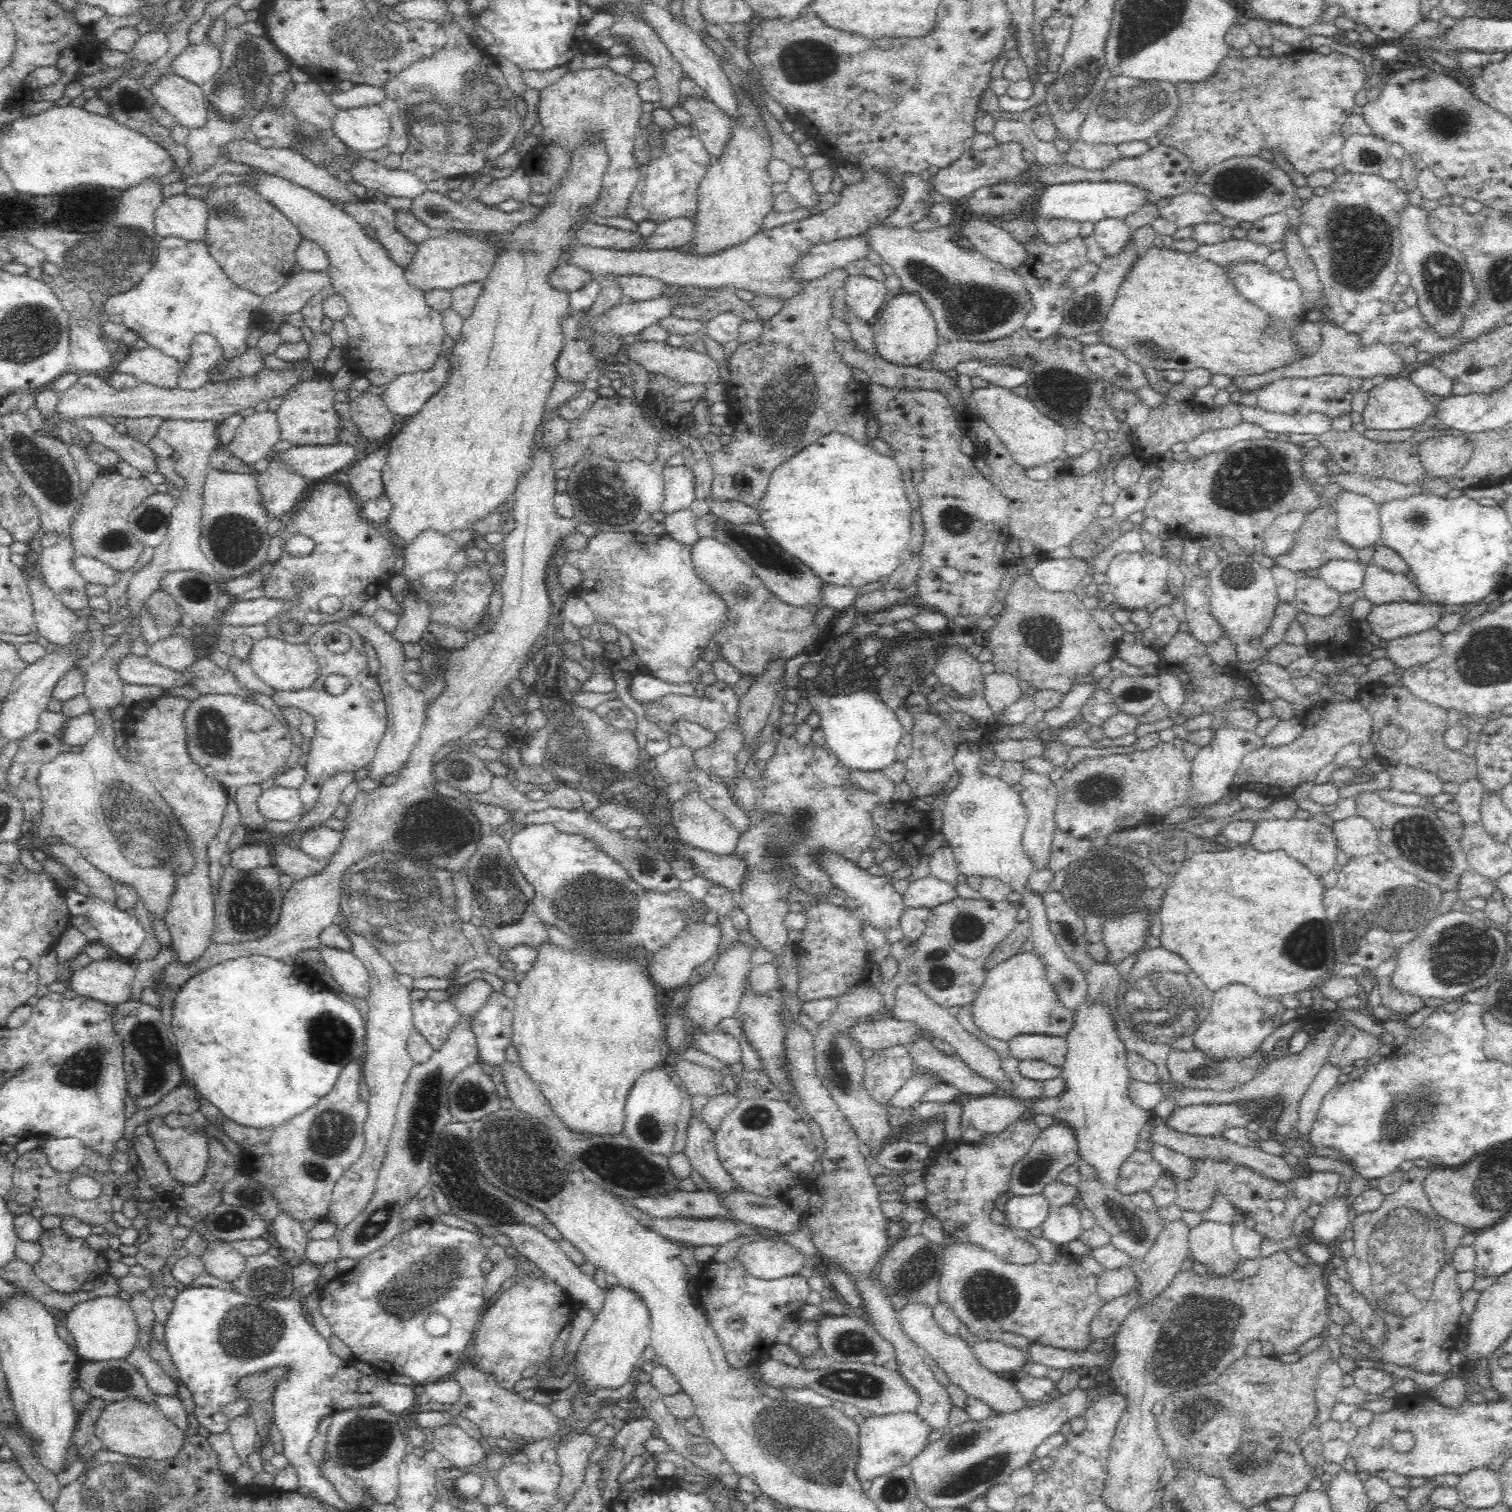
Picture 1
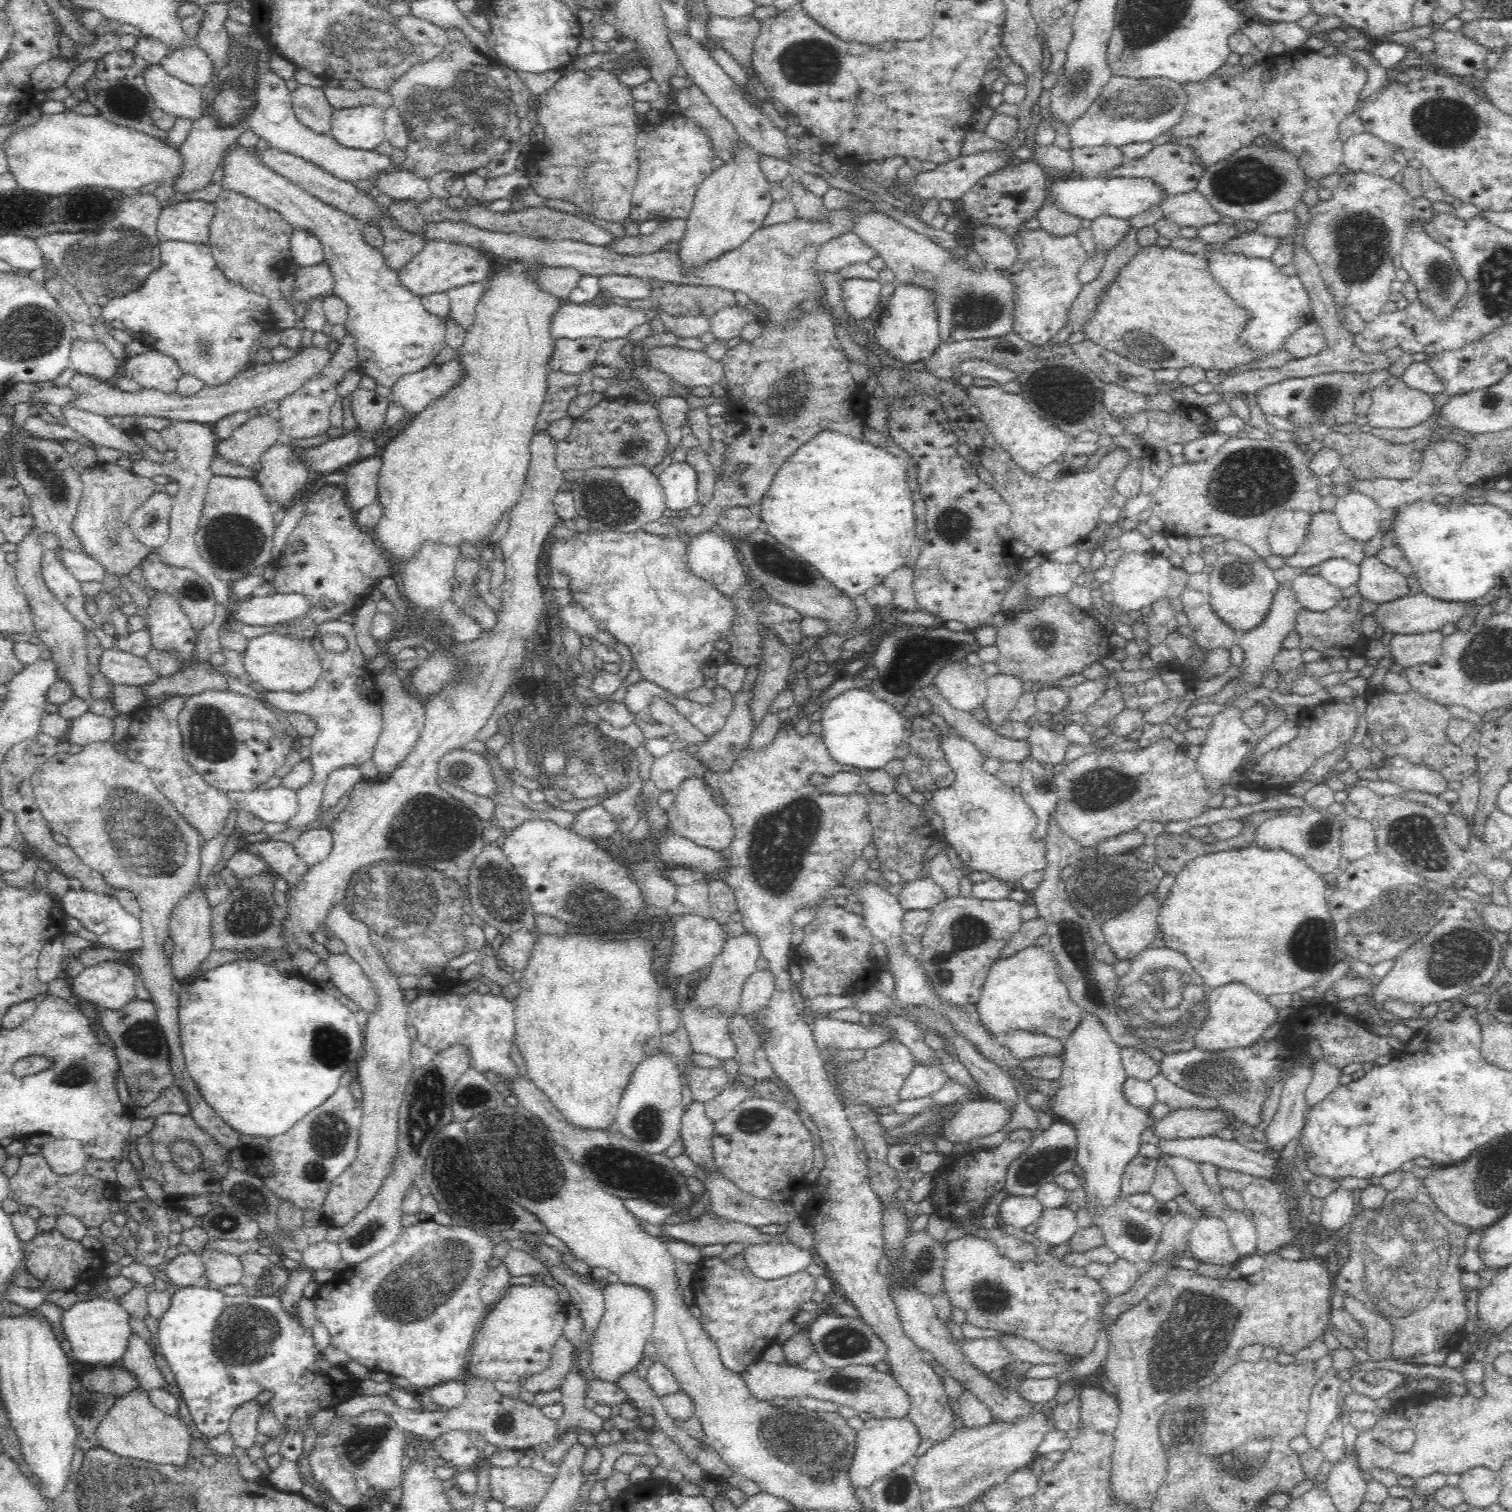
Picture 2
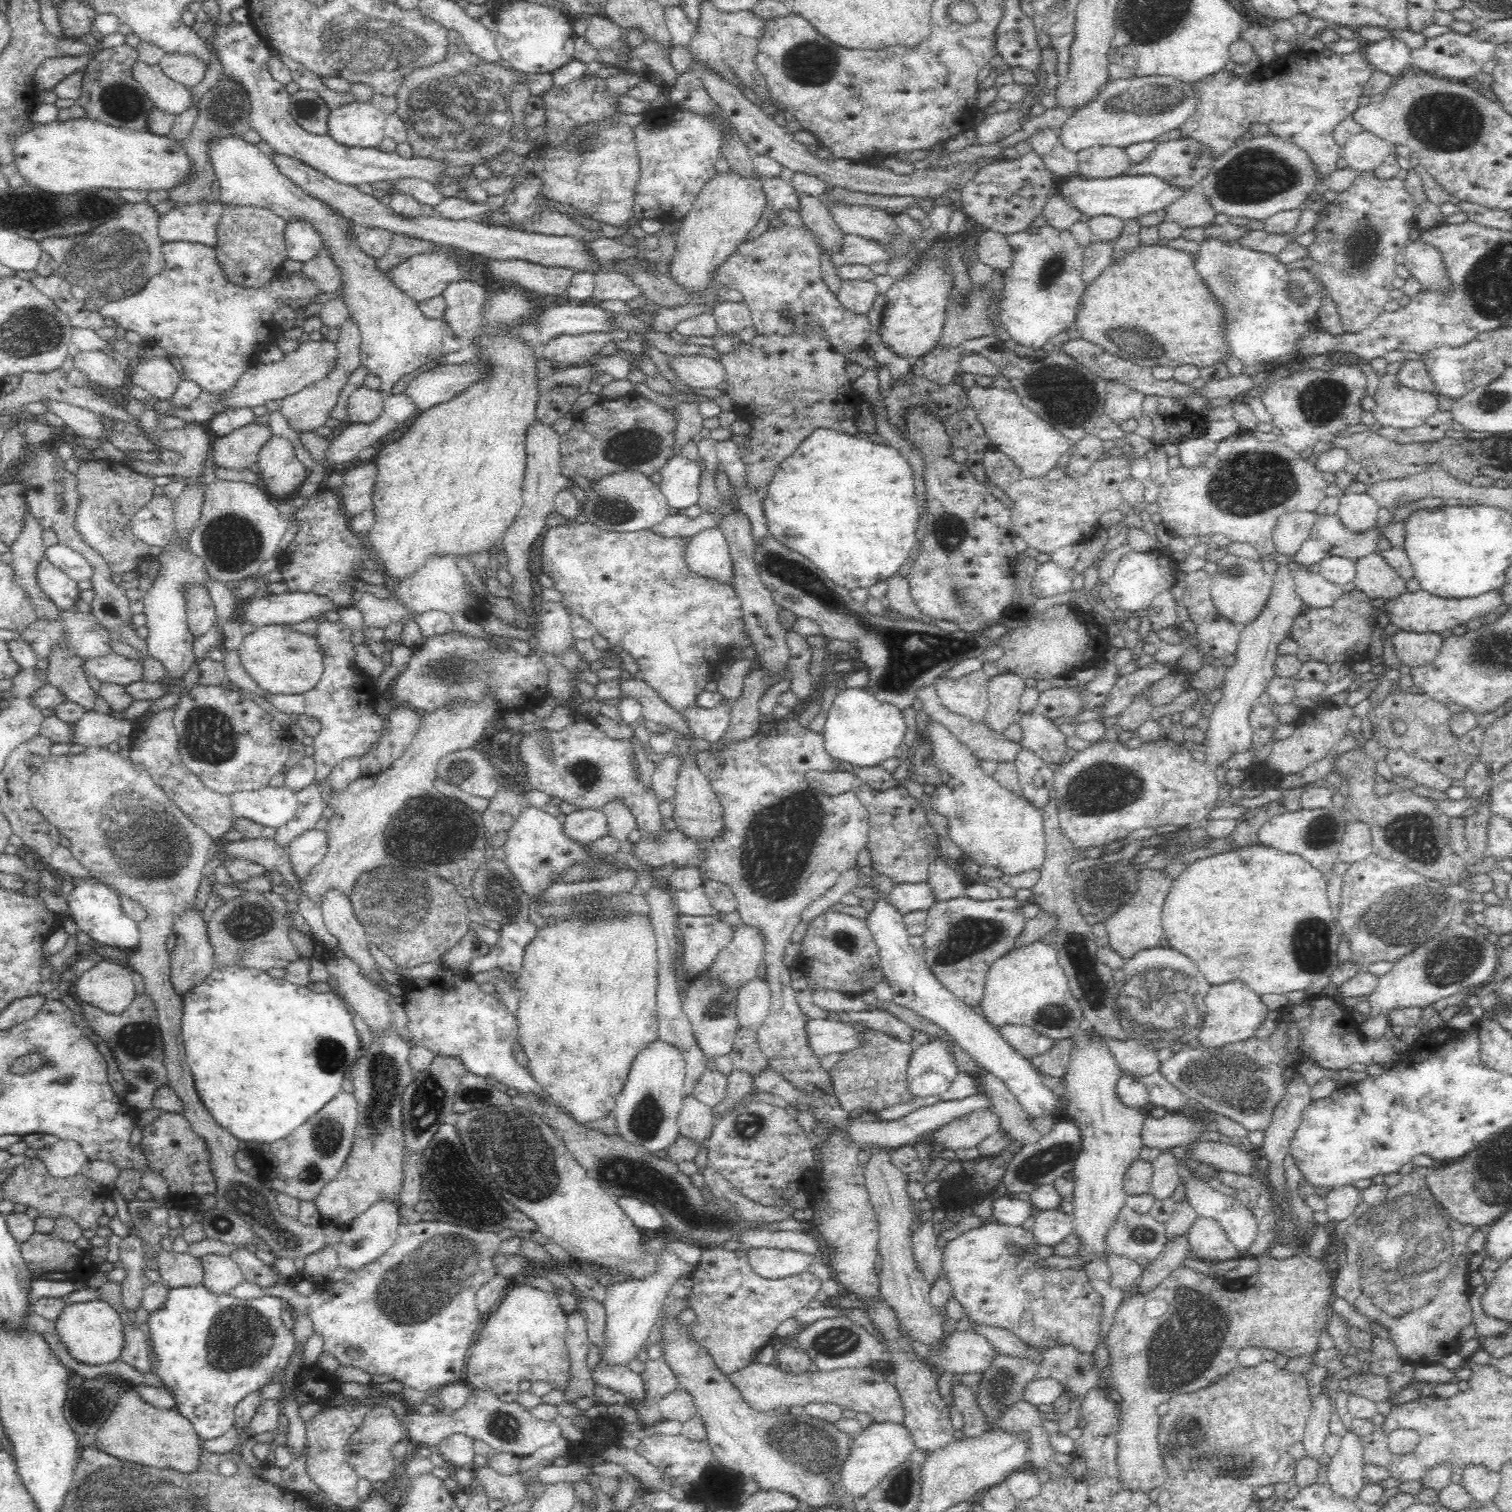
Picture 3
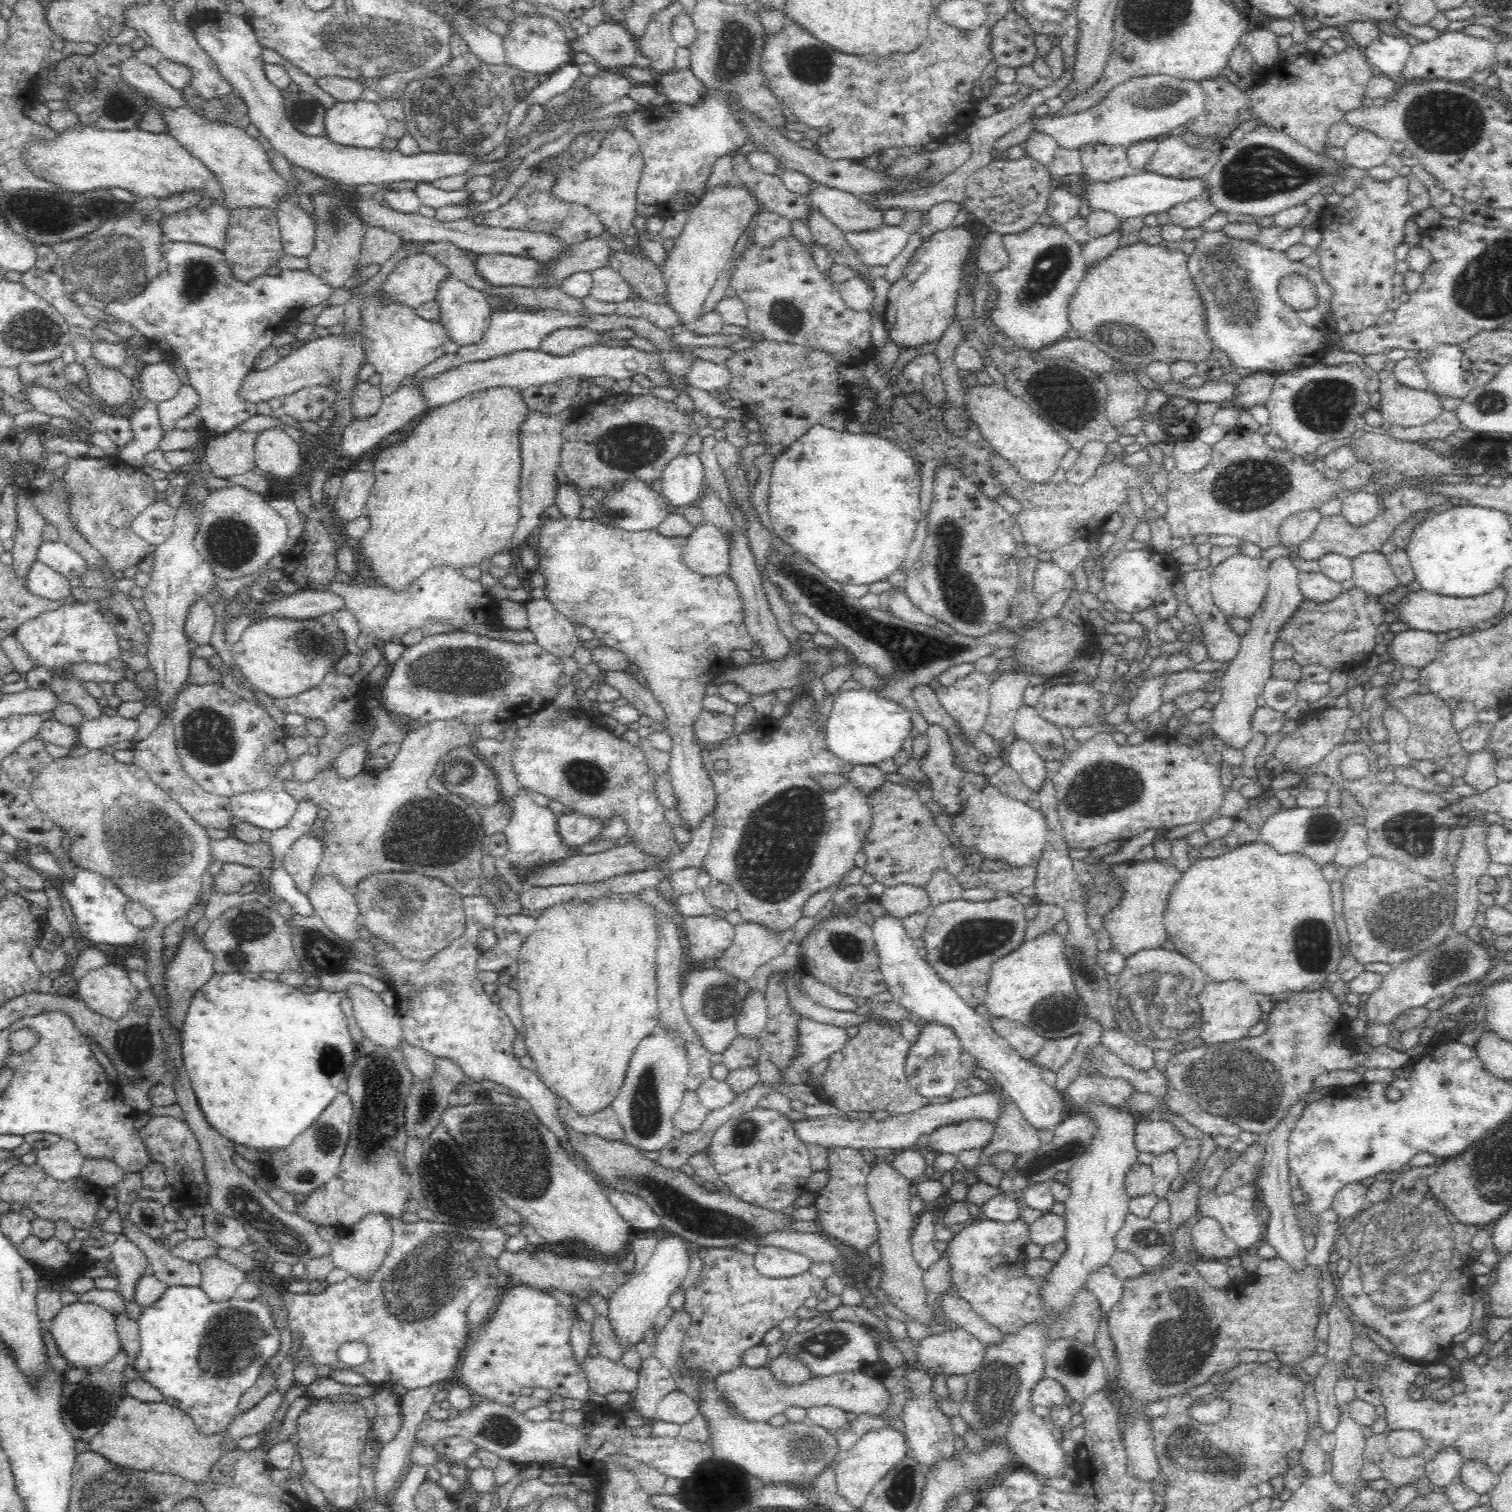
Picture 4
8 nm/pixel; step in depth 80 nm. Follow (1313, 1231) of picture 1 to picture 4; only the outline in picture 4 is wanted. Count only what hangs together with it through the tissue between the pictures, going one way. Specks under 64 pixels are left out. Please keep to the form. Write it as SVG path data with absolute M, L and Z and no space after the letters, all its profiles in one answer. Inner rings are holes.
M1350 1183L1333 1194L1331 1208L1332 1212L1342 1221L1348 1221L1358 1212L1368 1206L1366 1203L1367 1186L1362 1183Z

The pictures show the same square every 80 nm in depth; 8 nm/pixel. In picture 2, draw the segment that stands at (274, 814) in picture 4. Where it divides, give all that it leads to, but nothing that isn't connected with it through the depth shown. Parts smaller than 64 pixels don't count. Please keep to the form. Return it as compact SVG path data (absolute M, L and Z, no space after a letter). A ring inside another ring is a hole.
M284 788L259 789L251 792L227 792L231 808L248 807L264 822L288 823L297 812L297 791Z

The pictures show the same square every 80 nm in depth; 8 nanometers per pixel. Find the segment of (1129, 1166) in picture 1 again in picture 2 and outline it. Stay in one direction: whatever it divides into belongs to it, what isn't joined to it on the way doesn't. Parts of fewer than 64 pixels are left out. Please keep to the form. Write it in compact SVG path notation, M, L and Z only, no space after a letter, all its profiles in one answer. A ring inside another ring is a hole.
M1133 1156L1121 1176L1120 1194L1125 1197L1136 1193L1148 1193L1156 1176L1159 1160L1148 1156Z

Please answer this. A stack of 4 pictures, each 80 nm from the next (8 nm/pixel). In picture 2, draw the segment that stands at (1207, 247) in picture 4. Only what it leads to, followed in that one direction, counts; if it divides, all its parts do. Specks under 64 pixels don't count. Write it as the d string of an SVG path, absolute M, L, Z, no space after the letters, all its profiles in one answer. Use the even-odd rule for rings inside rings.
M1208 252L1205 258L1220 286L1232 294L1237 302L1244 302L1243 307L1252 311L1252 320L1242 336L1250 347L1260 351L1284 350L1284 339L1303 324L1313 320L1310 301L1301 280L1297 275L1285 275L1280 268L1272 265L1268 258L1248 258L1223 252Z

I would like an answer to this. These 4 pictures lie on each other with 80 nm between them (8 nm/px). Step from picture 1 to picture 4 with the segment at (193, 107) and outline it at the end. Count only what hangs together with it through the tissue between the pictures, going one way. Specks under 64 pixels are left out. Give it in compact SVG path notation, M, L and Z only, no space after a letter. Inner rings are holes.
M133 57L126 60L120 68L123 78L140 88L154 106L178 110L187 104L183 91L160 77L156 67L143 64L137 57Z

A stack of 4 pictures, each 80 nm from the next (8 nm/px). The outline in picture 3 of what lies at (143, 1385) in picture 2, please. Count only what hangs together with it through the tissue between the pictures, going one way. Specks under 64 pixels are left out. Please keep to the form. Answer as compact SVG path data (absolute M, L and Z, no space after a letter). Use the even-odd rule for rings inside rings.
M124 1326L124 1348L119 1356L119 1360L138 1370L140 1374L148 1376L154 1374L152 1365L151 1348L147 1338L139 1328L135 1326Z

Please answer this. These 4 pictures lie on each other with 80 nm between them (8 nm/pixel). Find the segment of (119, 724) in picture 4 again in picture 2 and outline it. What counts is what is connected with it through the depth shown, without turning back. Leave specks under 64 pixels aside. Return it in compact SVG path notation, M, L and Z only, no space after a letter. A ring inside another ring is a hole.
M88 711L86 714L70 720L64 740L72 745L86 746L89 742L112 738L114 729L112 719Z

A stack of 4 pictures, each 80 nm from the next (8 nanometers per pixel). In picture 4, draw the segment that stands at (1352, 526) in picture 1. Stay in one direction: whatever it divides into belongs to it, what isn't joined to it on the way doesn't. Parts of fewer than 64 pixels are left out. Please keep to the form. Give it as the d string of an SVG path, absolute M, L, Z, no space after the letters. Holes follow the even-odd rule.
M1350 490L1350 495L1343 500L1341 516L1348 525L1364 527L1379 516L1380 508L1376 494Z

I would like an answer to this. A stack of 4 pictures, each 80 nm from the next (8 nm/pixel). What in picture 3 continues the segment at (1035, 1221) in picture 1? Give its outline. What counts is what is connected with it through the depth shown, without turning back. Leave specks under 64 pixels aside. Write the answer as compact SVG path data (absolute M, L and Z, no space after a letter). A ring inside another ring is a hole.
M1007 1193L994 1200L990 1219L1010 1226L1022 1226L1024 1220L1028 1220L1036 1209L1028 1197L1011 1196Z

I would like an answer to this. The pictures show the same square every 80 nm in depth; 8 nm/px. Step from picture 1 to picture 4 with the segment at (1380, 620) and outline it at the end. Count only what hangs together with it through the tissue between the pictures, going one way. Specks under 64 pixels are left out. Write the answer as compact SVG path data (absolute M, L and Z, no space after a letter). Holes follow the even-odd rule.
M1498 587L1475 597L1456 598L1442 596L1427 590L1409 590L1400 598L1396 608L1396 620L1404 622L1409 629L1432 633L1448 633L1450 630L1478 626L1482 621L1492 619L1501 613L1505 605L1505 590Z

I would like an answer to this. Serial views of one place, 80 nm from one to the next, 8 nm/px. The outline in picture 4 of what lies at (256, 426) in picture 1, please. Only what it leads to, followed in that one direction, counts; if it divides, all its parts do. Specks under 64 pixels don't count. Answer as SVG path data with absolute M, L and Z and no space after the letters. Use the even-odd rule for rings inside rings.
M233 430L210 439L202 458L216 477L242 474L255 467L256 442L260 432Z

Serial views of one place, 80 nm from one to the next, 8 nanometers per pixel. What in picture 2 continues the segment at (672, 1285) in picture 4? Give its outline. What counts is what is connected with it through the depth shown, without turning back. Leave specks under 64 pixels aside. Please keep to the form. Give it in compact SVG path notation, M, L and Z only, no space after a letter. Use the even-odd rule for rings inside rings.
M620 1281L604 1283L604 1300L604 1314L588 1338L588 1368L596 1380L616 1385L640 1362L644 1346L651 1340L653 1304L645 1290Z

